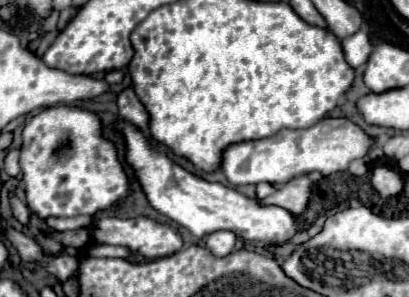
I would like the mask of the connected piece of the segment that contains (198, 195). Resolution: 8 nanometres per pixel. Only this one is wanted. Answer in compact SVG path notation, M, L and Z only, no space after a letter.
M119 121L115 127L125 135L127 161L135 169L137 179L153 209L185 227L191 235L201 239L209 233L227 229L241 239L263 241L267 245L283 245L297 233L299 219L287 209L281 209L277 205L263 205L259 199L249 199L231 187L205 181L173 163L157 143L151 143L151 139L133 125Z

